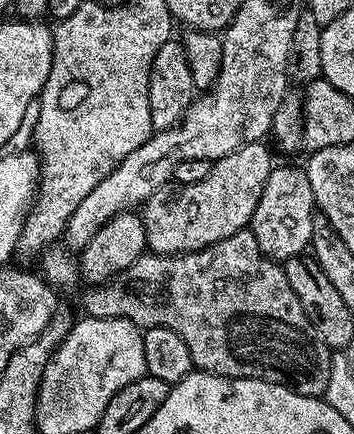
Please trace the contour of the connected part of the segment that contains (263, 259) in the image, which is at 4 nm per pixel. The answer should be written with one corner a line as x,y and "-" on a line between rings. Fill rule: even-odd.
249,229
233,233
233,237
225,237
213,245
203,247
200,251
187,251
184,255
152,254
150,257
144,258
142,261
132,265
128,271
122,271
120,275
114,276
113,281
102,284
103,299
107,302
104,307
99,304
99,295
95,291
98,290
91,289
91,292
83,299
84,305
87,306
86,314
90,318
130,319
132,323
143,329
148,327
173,329
173,333
177,333
177,337
181,337
181,341
185,341
185,345
189,345
189,357
191,358
192,368
207,371
210,375
224,375
230,379
260,379
261,381
269,381
270,383
276,383
282,387
293,389
302,395
319,397
327,390
329,373
331,372
332,352
318,338
310,337
311,339
307,339
307,331
309,335
309,320
306,313
301,309
301,301
297,301
297,293
293,293
293,289
289,285
286,270
276,260
270,259
268,255
263,254
263,251
259,248
257,241
253,237
253,233

